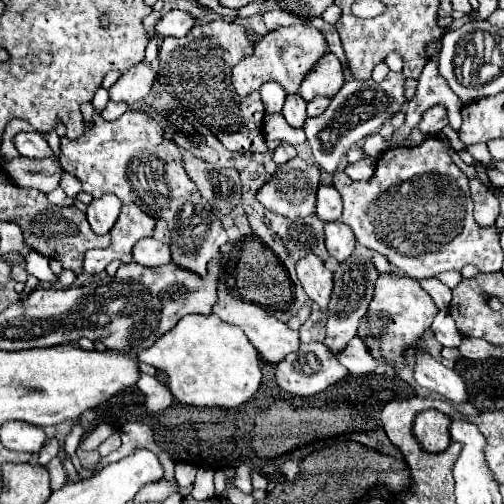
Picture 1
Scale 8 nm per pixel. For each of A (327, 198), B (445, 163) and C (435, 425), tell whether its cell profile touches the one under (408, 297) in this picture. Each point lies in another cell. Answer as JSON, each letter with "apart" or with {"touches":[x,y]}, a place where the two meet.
{"A":"apart","B":{"touches":[407,275]},"C":"apart"}

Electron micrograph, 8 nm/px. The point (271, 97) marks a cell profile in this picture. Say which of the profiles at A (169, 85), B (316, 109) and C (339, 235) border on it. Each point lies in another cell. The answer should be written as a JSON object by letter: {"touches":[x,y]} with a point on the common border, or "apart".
{"A":{"touches":[263,106]},"B":"apart","C":"apart"}

